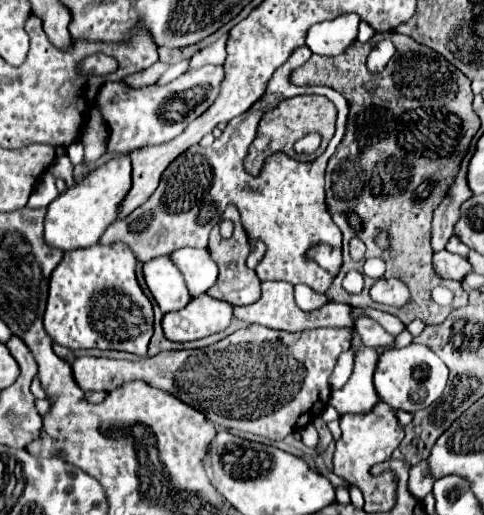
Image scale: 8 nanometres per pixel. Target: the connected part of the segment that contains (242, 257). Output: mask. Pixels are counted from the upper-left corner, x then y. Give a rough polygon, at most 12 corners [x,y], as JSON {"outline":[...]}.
{"outline":[[238,208],[232,240],[210,232],[208,250],[220,268],[212,298],[248,306],[262,294],[256,272],[246,266],[250,246]]}

